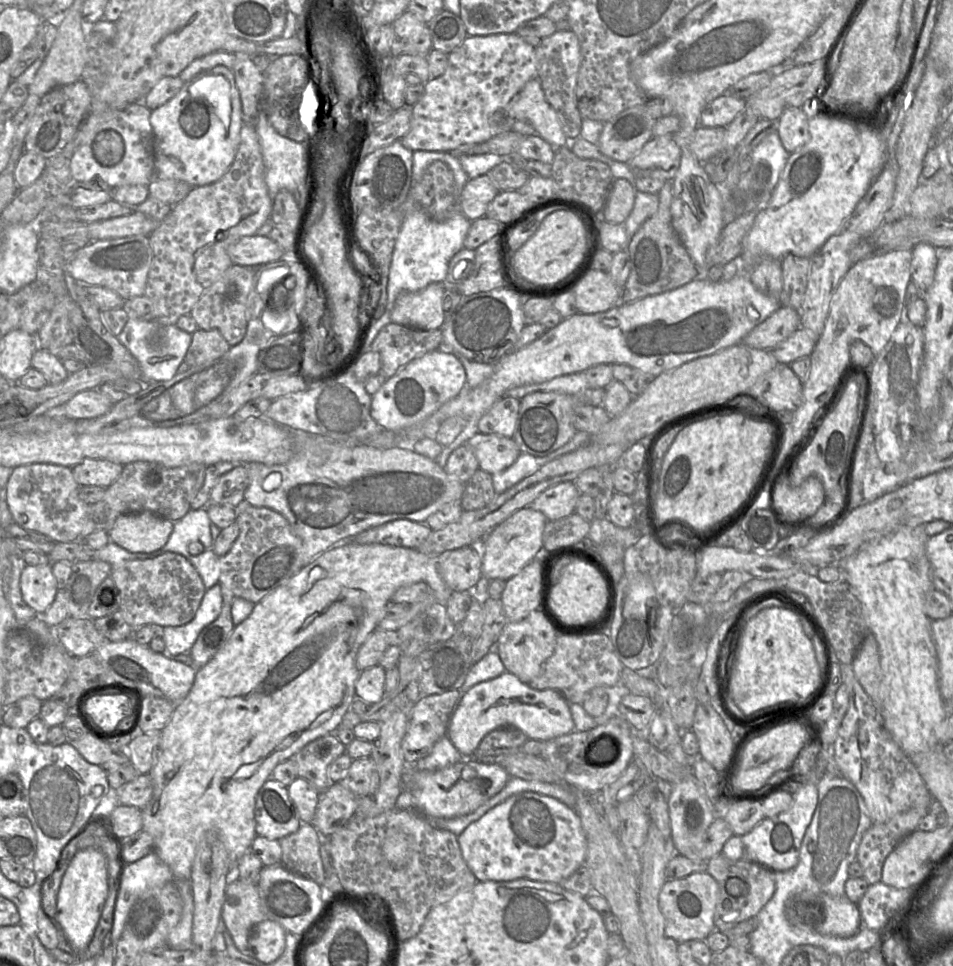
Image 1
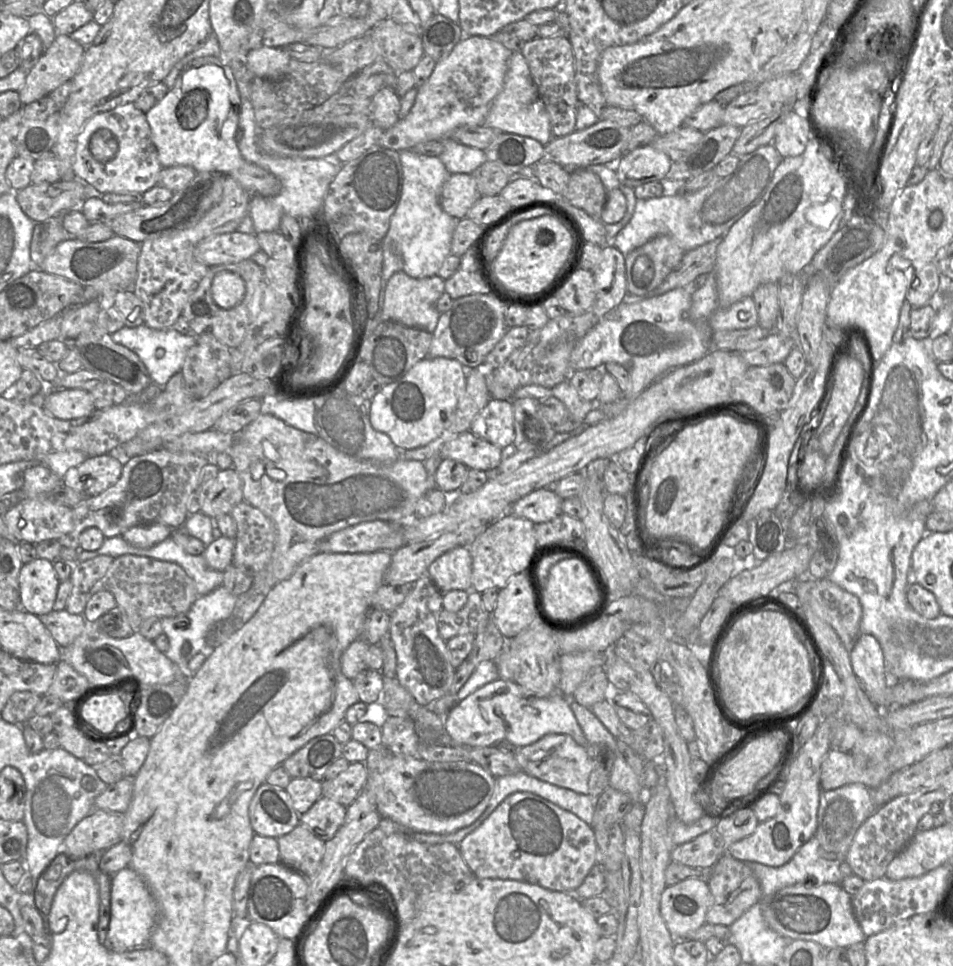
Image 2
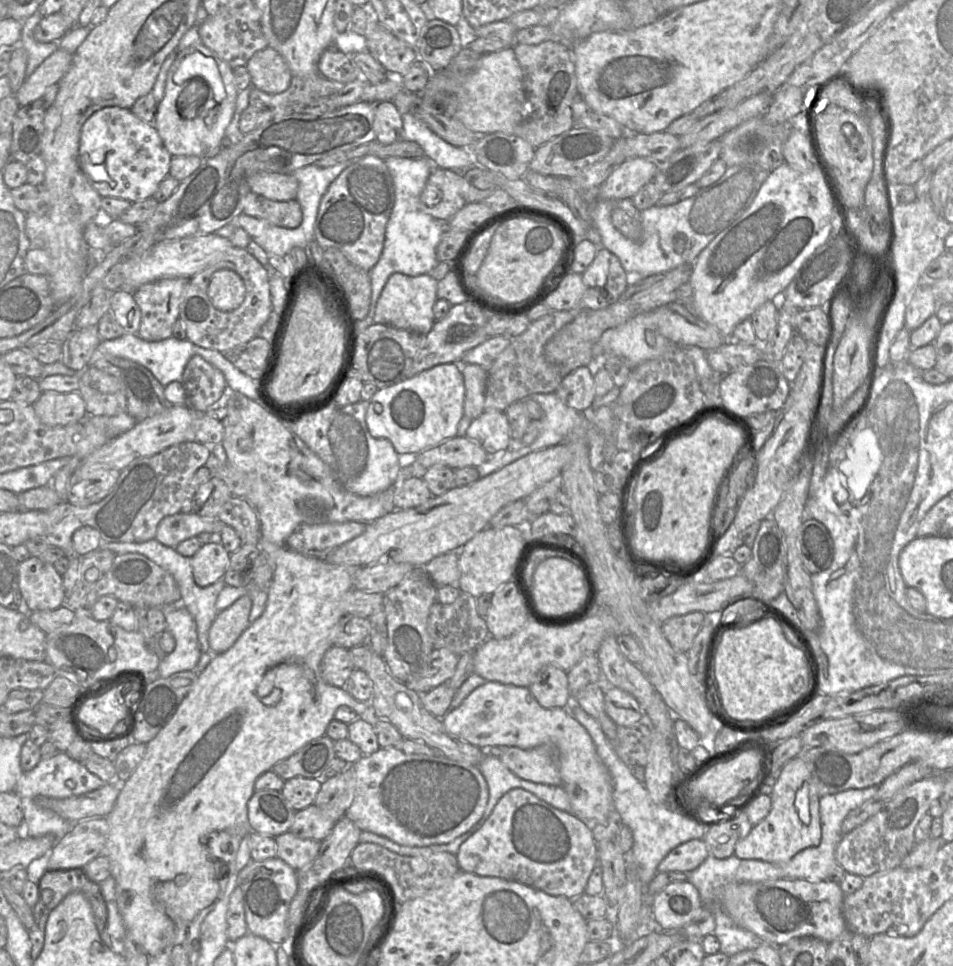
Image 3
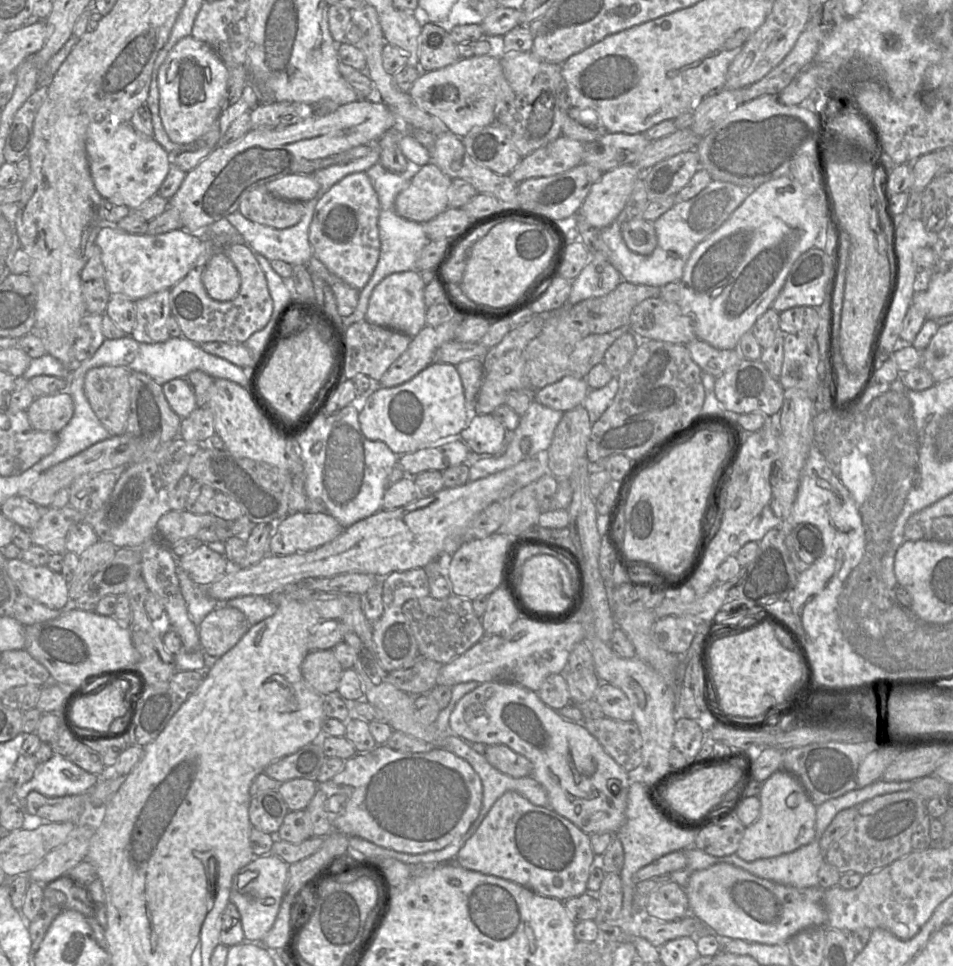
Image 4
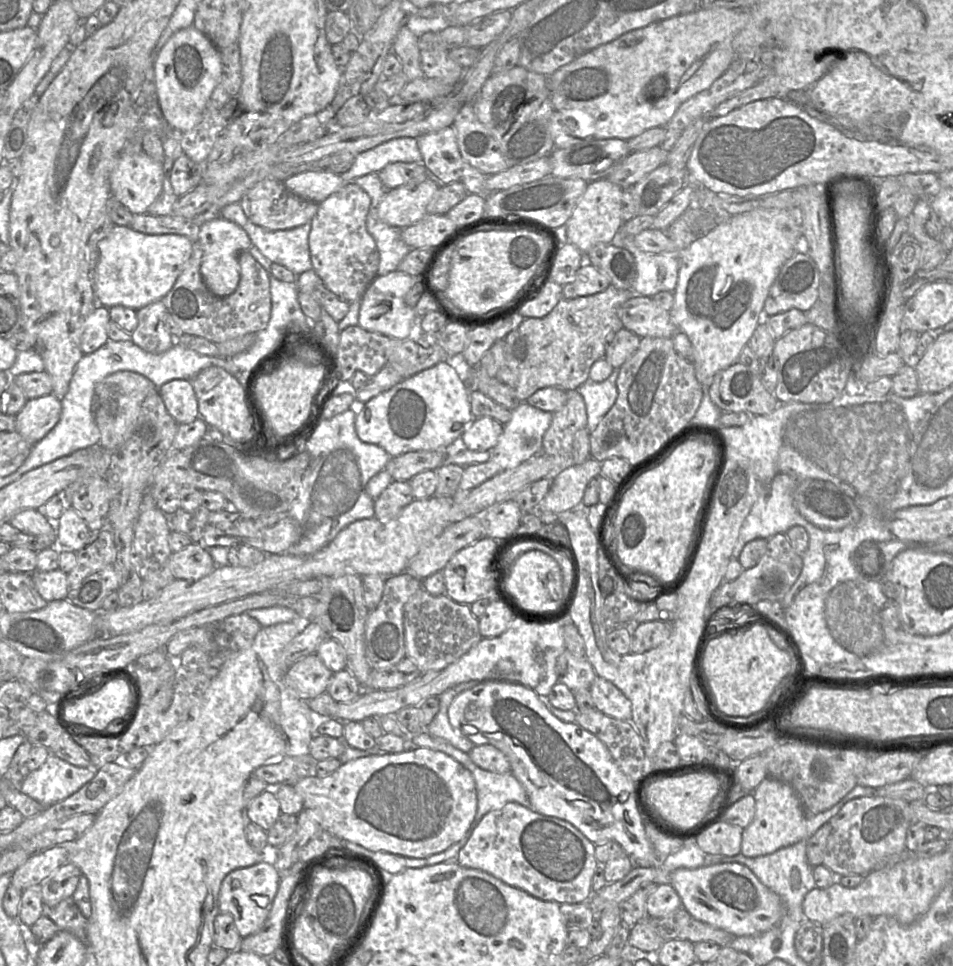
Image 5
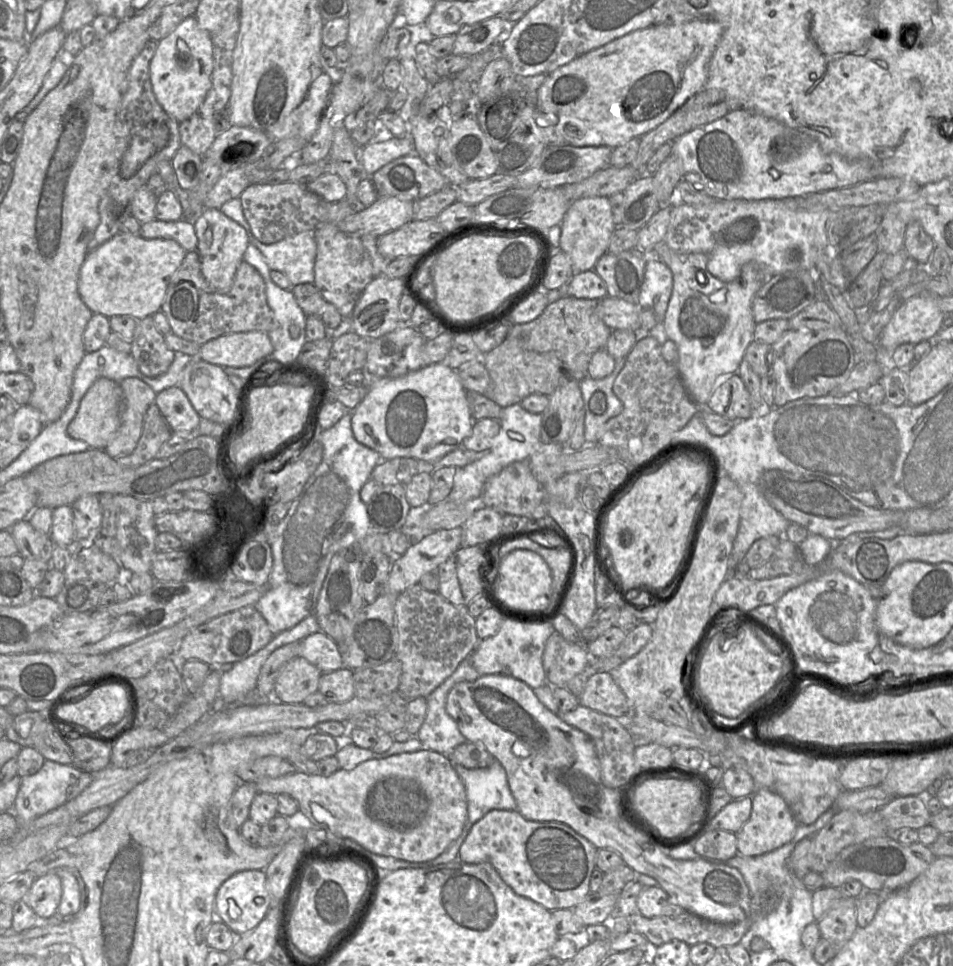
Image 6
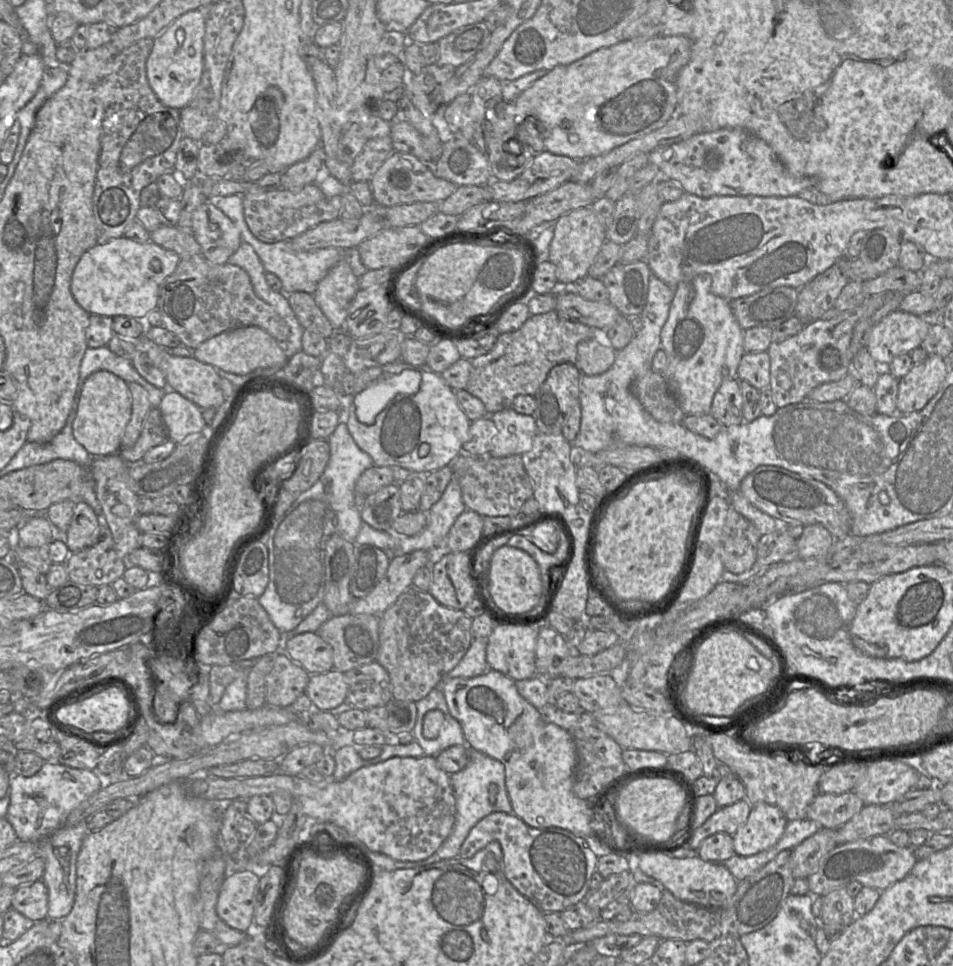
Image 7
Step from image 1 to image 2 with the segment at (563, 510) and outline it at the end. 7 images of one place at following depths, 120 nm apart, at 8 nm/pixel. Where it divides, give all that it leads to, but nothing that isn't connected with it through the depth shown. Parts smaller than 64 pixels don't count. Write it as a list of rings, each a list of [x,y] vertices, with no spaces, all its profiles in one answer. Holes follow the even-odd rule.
[[[545,487],[517,500],[507,513],[531,520],[535,524],[548,522],[562,513],[562,502],[552,487]]]

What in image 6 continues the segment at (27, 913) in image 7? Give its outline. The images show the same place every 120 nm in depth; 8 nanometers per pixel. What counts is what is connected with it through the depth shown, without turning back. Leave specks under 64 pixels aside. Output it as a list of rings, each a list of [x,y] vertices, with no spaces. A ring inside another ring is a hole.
[[[50,871],[33,882],[22,900],[32,908],[39,919],[47,919],[57,913],[61,895],[61,879],[56,872]]]

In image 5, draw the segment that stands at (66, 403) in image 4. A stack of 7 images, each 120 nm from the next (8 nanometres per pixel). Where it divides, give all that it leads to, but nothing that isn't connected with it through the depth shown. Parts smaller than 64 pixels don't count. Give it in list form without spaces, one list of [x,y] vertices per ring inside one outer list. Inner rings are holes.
[[[49,394],[28,399],[15,416],[17,432],[31,445],[44,438],[58,423],[62,411],[61,400]]]

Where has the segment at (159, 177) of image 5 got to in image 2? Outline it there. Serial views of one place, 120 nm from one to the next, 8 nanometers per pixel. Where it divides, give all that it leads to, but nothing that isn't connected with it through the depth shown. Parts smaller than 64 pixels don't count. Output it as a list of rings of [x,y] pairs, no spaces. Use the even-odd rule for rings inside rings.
[[[134,103],[94,115],[78,135],[72,166],[74,177],[101,195],[116,193],[141,197],[158,184],[162,168],[146,115]]]

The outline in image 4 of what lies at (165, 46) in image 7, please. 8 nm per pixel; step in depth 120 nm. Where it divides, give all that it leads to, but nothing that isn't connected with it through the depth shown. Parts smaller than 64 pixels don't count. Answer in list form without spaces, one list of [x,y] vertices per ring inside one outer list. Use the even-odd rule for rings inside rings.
[[[192,35],[171,49],[158,72],[159,107],[163,127],[178,145],[196,142],[217,122],[227,107],[229,68],[215,51]]]

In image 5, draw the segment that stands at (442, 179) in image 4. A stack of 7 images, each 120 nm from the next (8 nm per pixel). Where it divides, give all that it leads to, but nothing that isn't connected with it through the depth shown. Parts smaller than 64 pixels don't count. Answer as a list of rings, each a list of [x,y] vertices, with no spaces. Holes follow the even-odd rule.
[[[430,176],[416,186],[387,190],[377,208],[378,218],[399,229],[415,224],[428,215],[427,206],[440,186]]]

